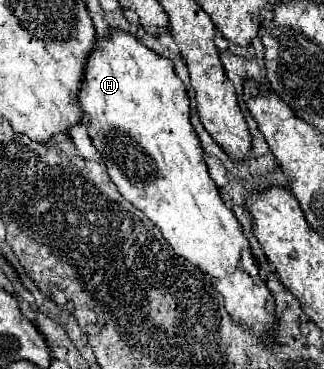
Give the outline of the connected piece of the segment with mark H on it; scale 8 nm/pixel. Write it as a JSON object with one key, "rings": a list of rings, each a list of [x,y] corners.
{"rings":[[[109,28],[109,34],[107,36],[97,36],[95,40],[97,48],[93,48],[93,52],[87,56],[87,64],[85,64],[85,76],[83,76],[83,82],[81,82],[81,90],[79,90],[79,104],[83,108],[83,124],[87,126],[87,132],[89,132],[89,138],[91,142],[95,144],[95,148],[101,152],[101,158],[107,166],[107,174],[109,178],[113,180],[113,184],[117,186],[117,190],[121,192],[121,196],[125,196],[125,200],[129,200],[135,208],[139,208],[153,224],[159,226],[159,230],[163,232],[165,240],[173,246],[173,250],[187,258],[191,264],[195,264],[197,268],[201,268],[215,284],[215,290],[223,294],[225,298],[225,308],[227,312],[231,312],[233,320],[235,322],[241,322],[245,326],[249,326],[257,336],[263,336],[265,332],[271,330],[271,324],[275,324],[275,316],[273,316],[273,296],[271,292],[267,290],[265,282],[261,280],[259,276],[259,270],[255,266],[255,258],[251,254],[251,248],[249,248],[249,242],[247,238],[243,236],[243,230],[241,230],[241,224],[237,222],[235,214],[223,204],[221,196],[219,196],[219,190],[215,186],[215,182],[211,180],[209,172],[207,172],[207,164],[203,160],[203,148],[199,144],[199,138],[189,122],[189,98],[187,98],[187,92],[185,92],[185,86],[183,82],[177,78],[177,74],[173,72],[173,62],[161,54],[157,54],[155,50],[147,48],[143,42],[139,42],[135,36],[131,36],[129,32],[121,32],[121,30],[113,30]]]}

